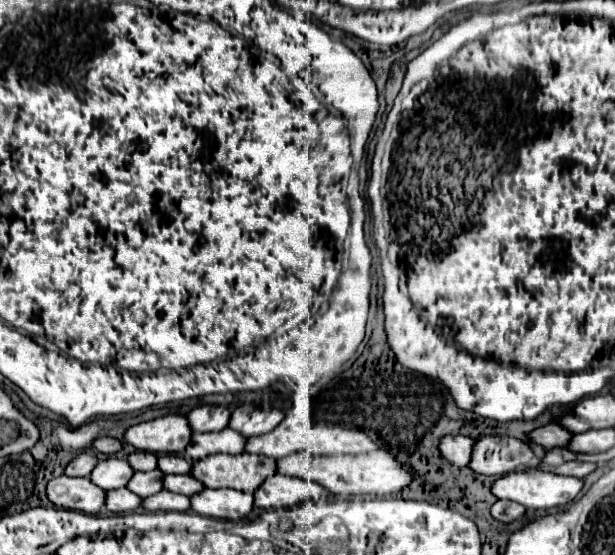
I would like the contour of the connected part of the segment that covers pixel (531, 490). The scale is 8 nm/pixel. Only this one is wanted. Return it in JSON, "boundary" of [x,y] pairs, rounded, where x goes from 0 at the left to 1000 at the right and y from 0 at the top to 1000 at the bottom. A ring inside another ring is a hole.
{"boundary":[[[855,847],[855,850],[836,850],[836,854],[823,854],[816,861],[810,861],[800,876],[803,894],[820,897],[820,901],[833,901],[842,905],[855,915],[868,915],[868,919],[888,919],[888,915],[901,915],[901,912],[917,912],[924,905],[930,905],[943,883],[950,876],[946,861],[933,861],[933,858],[911,858],[901,850],[885,850],[885,847]]]}

